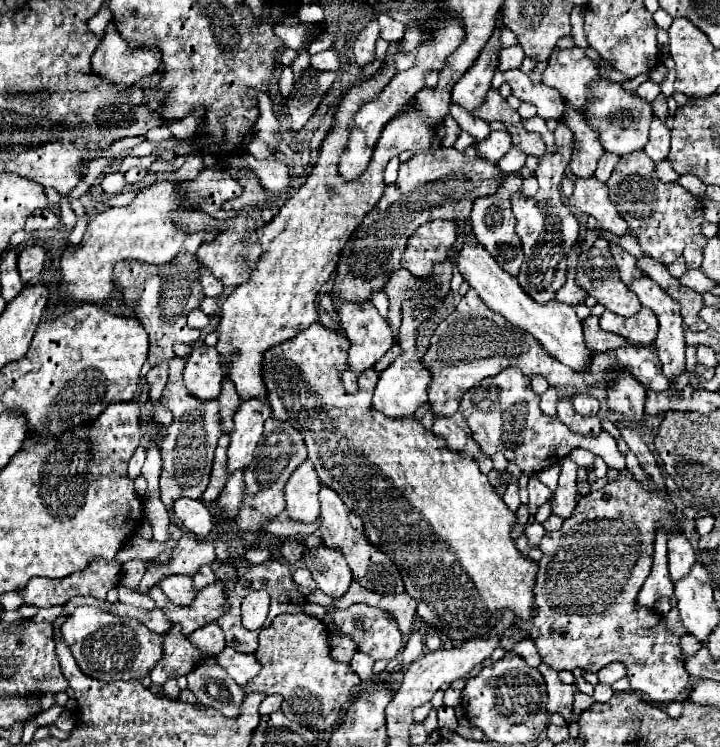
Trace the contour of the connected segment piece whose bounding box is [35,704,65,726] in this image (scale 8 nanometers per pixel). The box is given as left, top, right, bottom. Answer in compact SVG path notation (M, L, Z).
M51 706L49 710L45 710L45 712L41 712L39 716L35 716L35 722L39 724L39 726L47 726L47 724L53 724L55 720L57 720L57 716L61 714L65 710L65 706Z

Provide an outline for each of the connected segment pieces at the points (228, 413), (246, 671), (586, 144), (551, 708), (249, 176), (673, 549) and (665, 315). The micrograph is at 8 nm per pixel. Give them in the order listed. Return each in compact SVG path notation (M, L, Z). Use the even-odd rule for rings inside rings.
M225 376L223 378L223 390L221 390L221 396L219 396L219 414L221 414L221 428L223 428L223 434L231 434L233 430L233 416L237 412L241 404L241 398L235 390L235 384L231 384L231 380Z
M225 648L221 654L215 656L215 660L239 686L259 674L259 664L255 662L253 654L241 654L231 648Z
M567 110L561 120L573 132L573 156L571 156L571 172L577 178L591 178L599 158L603 156L605 148L599 144L597 128L575 110Z
M541 664L539 672L545 678L547 684L547 694L549 694L549 702L547 702L547 712L549 714L561 714L567 722L573 716L573 694L575 688L569 684L563 684L557 676L557 670L551 670L549 666Z
M239 170L237 184L243 186L241 196L227 200L221 206L223 210L241 210L245 206L263 206L267 202L267 190L261 186L259 178L251 170Z
M669 532L667 538L667 546L669 546L669 574L671 580L679 580L683 574L687 574L687 570L691 570L691 566L695 564L695 550L689 544L685 532Z
M647 276L641 278L639 282L633 282L629 288L637 294L637 298L639 298L639 302L641 302L643 306L649 306L649 308L655 312L655 316L657 316L657 320L659 320L659 334L657 334L653 346L655 346L657 352L659 352L659 360L661 360L661 364L663 364L663 376L665 376L671 384L675 384L675 382L679 380L679 376L681 376L683 372L687 372L687 364L685 364L685 328L683 328L683 320L681 320L681 314L679 314L679 302L673 300L663 288L659 288L659 286L657 286L655 282L651 282L651 278L647 278Z

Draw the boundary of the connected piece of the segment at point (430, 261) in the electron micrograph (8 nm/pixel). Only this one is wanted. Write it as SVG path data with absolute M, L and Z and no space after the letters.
M451 220L427 222L407 240L401 266L419 278L431 278L433 266L447 260L453 242L457 240L457 226Z

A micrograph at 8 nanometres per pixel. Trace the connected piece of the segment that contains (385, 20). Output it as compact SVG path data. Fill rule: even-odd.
M387 14L377 16L377 22L379 22L379 28L381 28L381 38L383 40L387 40L387 42L399 42L399 38L403 38L405 26L401 22L393 20Z

